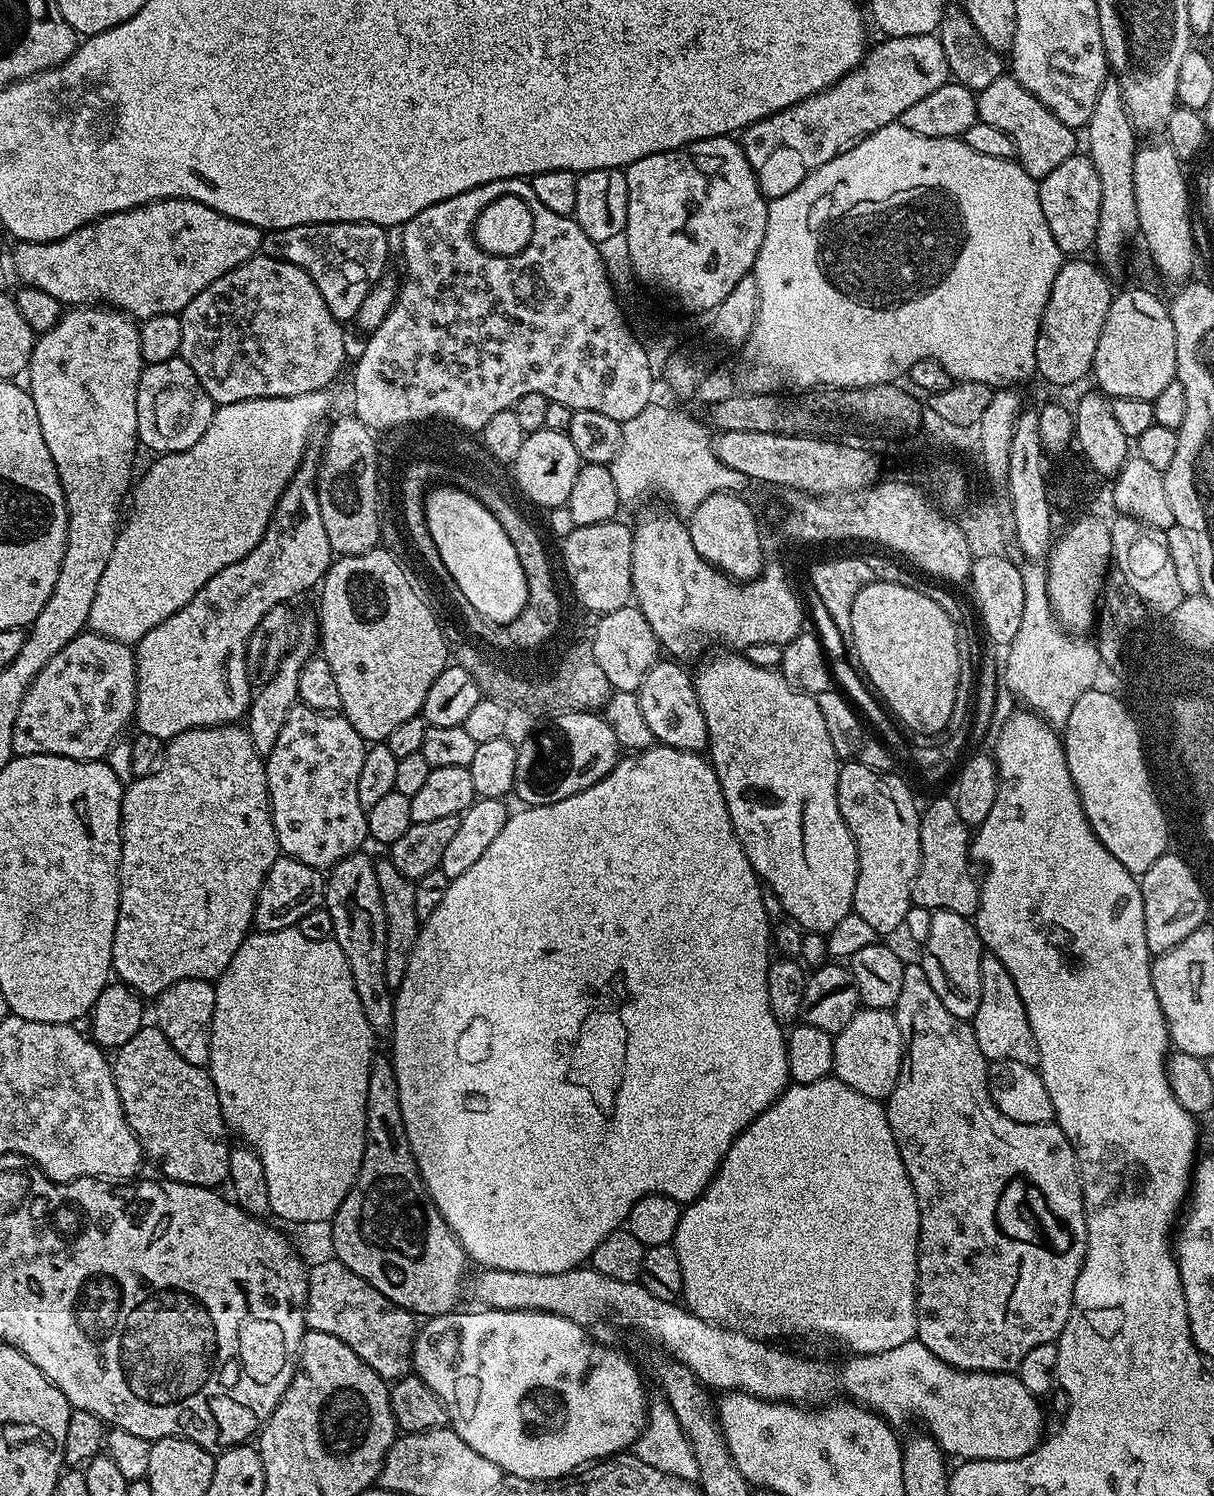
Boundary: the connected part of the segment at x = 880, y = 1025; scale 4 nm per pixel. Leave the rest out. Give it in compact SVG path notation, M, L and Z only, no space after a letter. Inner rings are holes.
M861 1007L854 1014L854 1018L846 1022L843 1030L835 1033L832 1067L835 1079L850 1086L850 1090L858 1090L858 1094L866 1094L866 1098L887 1101L888 1095L898 1082L902 1065L904 1065L904 1039L896 1021L895 1011Z

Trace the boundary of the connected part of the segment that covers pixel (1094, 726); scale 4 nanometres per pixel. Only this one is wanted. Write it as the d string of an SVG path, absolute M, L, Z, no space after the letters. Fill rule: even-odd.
M1093 687L1082 694L1078 702L1074 702L1070 718L1066 718L1062 725L1062 739L1070 778L1078 790L1086 818L1102 846L1106 846L1106 850L1110 850L1110 854L1114 854L1114 858L1118 858L1118 862L1122 862L1128 872L1143 874L1150 870L1150 866L1154 866L1154 862L1158 862L1158 858L1169 851L1170 820L1154 787L1153 777L1148 777L1150 768L1146 763L1146 748L1142 743L1141 726L1137 717L1119 697L1100 693Z

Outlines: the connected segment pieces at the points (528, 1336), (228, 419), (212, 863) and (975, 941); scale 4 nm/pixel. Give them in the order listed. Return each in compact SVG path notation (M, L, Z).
M457 1310L447 1312L441 1316L434 1316L425 1319L419 1325L415 1340L412 1341L412 1355L410 1357L410 1368L415 1375L422 1378L422 1382L426 1382L426 1386L430 1386L430 1390L434 1390L434 1394L438 1394L438 1398L446 1406L446 1414L448 1415L448 1424L458 1434L458 1438L462 1438L462 1442L466 1442L466 1446L471 1446L474 1450L478 1450L478 1454L482 1454L482 1458L490 1458L490 1462L494 1462L494 1466L500 1468L501 1473L517 1476L518 1478L530 1478L531 1480L559 1480L565 1476L573 1475L577 1470L583 1469L585 1466L591 1465L593 1462L599 1461L601 1458L611 1458L617 1454L623 1453L625 1450L631 1449L635 1445L636 1439L640 1437L640 1433L646 1427L648 1418L648 1409L650 1407L649 1397L644 1397L644 1384L640 1381L640 1372L623 1356L620 1352L615 1352L612 1348L607 1348L604 1344L599 1344L594 1337L591 1336L589 1329L582 1324L575 1324L570 1318L562 1318L558 1314L550 1314L549 1312L507 1312L506 1310L476 1310L480 1312L464 1312L465 1310Z
M327 391L311 392L310 394L298 394L294 398L258 398L233 404L221 404L213 411L210 426L206 426L206 434L202 434L202 438L198 438L198 442L194 442L190 450L157 455L153 459L156 461L145 470L144 477L141 480L139 477L135 481L134 491L130 496L132 509L129 512L127 509L126 519L116 533L110 562L106 562L106 570L102 570L98 590L94 590L94 602L90 602L87 627L106 638L114 638L123 644L135 646L143 636L150 634L150 630L154 630L154 626L166 622L170 614L182 610L182 606L186 606L186 602L190 602L190 598L194 598L194 594L198 594L198 590L202 590L202 586L206 586L206 582L210 582L210 578L214 578L218 570L226 570L226 566L234 566L234 562L246 558L246 554L250 554L250 550L254 550L254 546L258 546L258 542L264 537L264 531L270 522L272 511L276 508L282 490L286 490L290 478L300 464L300 459L304 457L304 451L310 446L311 440L308 439L311 438L316 423L327 414L328 407L332 404L328 395Z
M215 724L213 728L191 728L182 734L178 734L174 739L167 741L164 745L164 754L162 762L152 769L150 774L135 777L124 789L124 797L122 798L122 806L120 807L120 905L118 906L118 922L114 926L114 946L112 947L112 972L115 979L121 984L127 984L133 992L144 998L156 998L161 992L176 982L182 982L183 979L202 979L215 982L219 980L220 975L226 970L226 966L230 966L230 958L234 958L234 954L238 950L238 946L242 946L245 936L249 935L250 929L253 927L252 915L254 914L254 906L256 899L260 893L262 882L266 878L266 874L270 870L270 866L274 866L276 857L280 852L280 843L276 841L276 831L274 830L274 822L272 821L272 806L268 802L268 779L266 778L266 770L264 769L265 757L258 754L258 750L254 750L254 742L250 742L250 734L247 727L235 724Z
M949 908L933 911L930 918L930 938L922 945L922 963L934 994L942 998L942 1006L958 1018L971 1021L982 998L982 958L986 949L975 923L962 914L954 914Z

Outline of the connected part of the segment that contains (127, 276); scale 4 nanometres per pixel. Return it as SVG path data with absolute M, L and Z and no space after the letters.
M154 200L151 204L139 204L138 207L125 212L115 212L109 216L102 216L100 219L87 224L85 228L74 230L74 234L70 234L66 238L58 238L54 242L46 242L45 244L20 242L15 247L16 253L13 254L10 264L14 272L14 267L16 267L16 272L20 275L19 283L21 285L37 288L46 294L50 294L50 298L54 298L61 306L92 306L99 302L101 305L111 306L123 312L125 316L131 316L137 322L143 322L163 312L173 314L183 312L186 306L190 306L190 302L194 298L198 298L198 294L202 294L202 290L206 290L206 286L218 282L218 278L222 278L222 274L234 270L239 264L245 264L251 256L255 256L261 251L262 232L261 229L250 226L246 222L226 218L222 214L218 214L218 210L210 210L210 206L202 206L202 202L194 202L193 200Z

